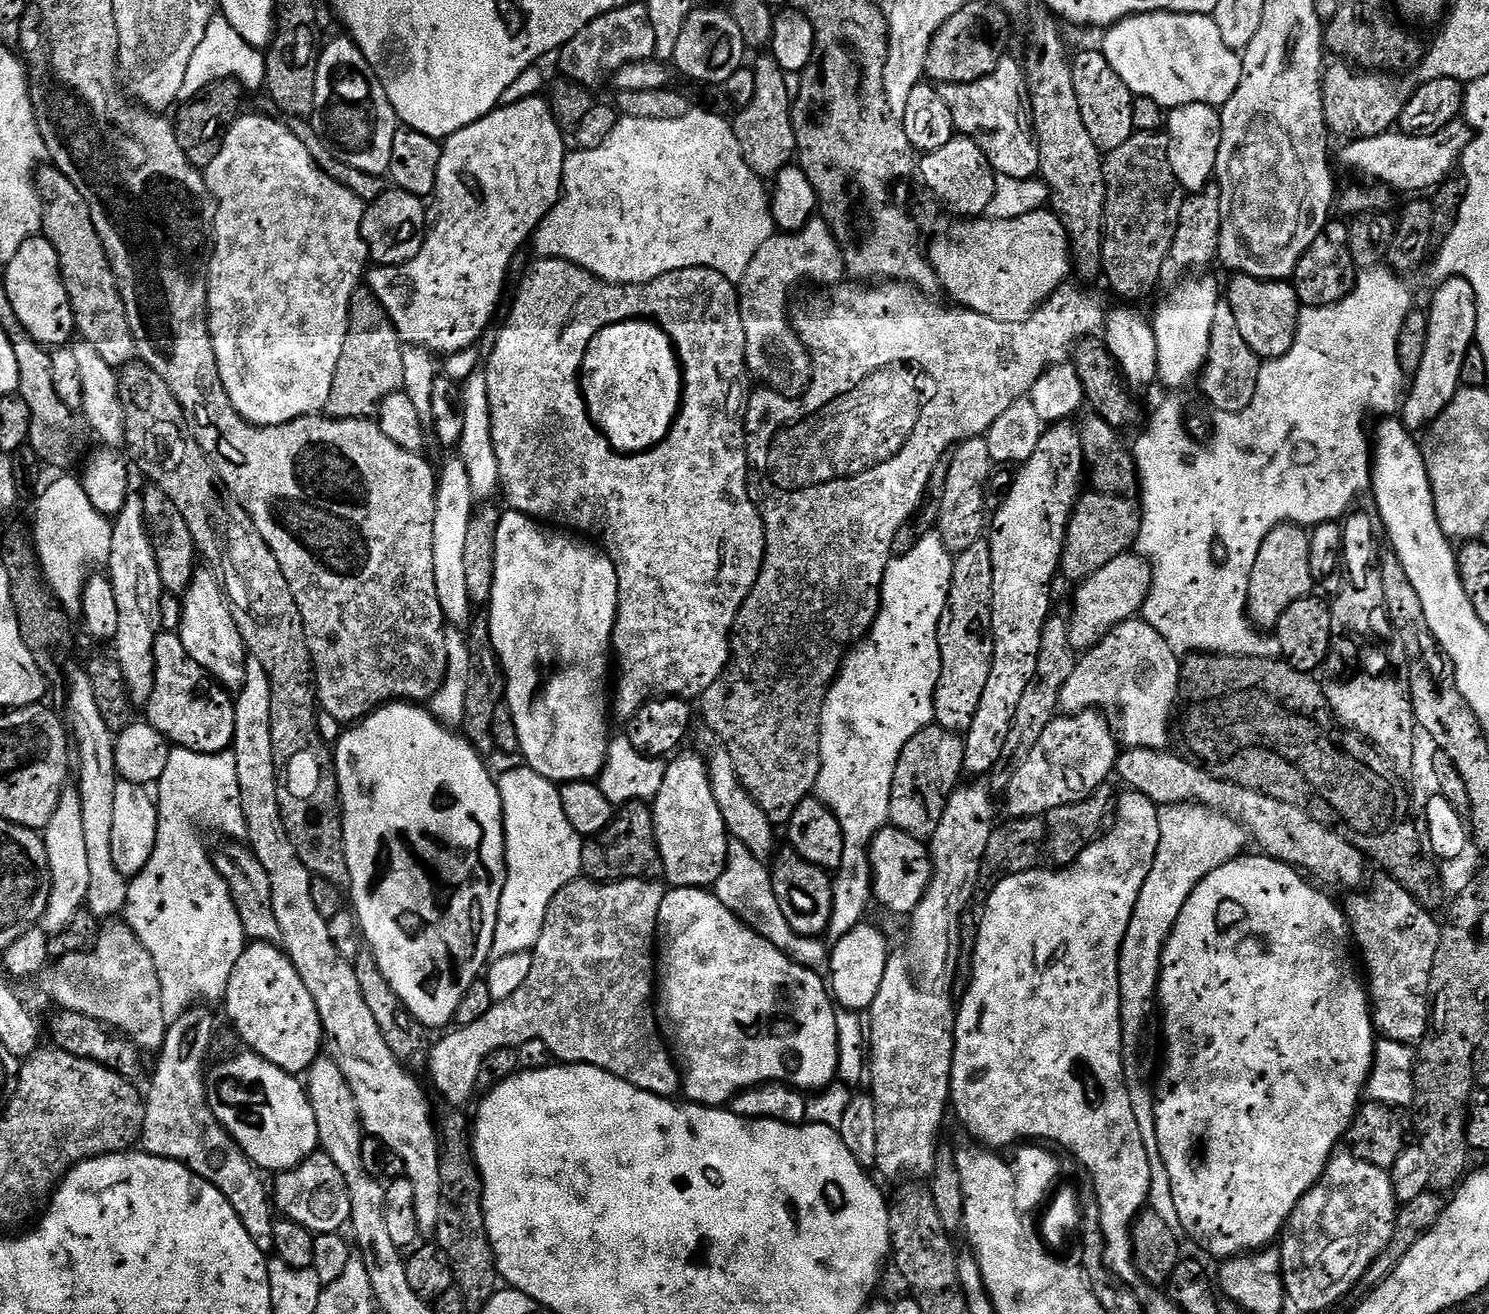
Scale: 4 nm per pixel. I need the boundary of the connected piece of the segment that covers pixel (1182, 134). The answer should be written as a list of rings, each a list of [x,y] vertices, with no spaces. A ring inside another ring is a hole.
[[[1192,103],[1173,109],[1169,113],[1168,135],[1171,141],[1171,164],[1187,193],[1204,191],[1215,177],[1220,148],[1224,146],[1224,118],[1211,104]]]

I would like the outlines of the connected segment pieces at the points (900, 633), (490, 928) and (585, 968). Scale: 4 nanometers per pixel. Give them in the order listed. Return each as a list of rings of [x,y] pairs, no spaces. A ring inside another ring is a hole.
[[[936,530],[923,533],[908,553],[889,559],[884,581],[880,584],[880,610],[871,621],[870,631],[863,642],[857,643],[847,653],[849,656],[843,657],[832,687],[824,693],[824,705],[820,711],[820,769],[814,796],[831,810],[844,835],[842,862],[835,869],[832,882],[834,906],[826,933],[832,942],[840,940],[842,934],[850,934],[850,930],[865,919],[864,911],[872,896],[868,849],[881,828],[889,823],[890,790],[898,758],[906,742],[934,720],[936,683],[942,667],[938,646],[940,619],[948,607],[953,563],[953,553],[948,551]]]
[[[393,702],[383,705],[351,725],[334,744],[336,765],[336,791],[340,794],[340,814],[344,817],[344,853],[348,863],[348,884],[352,888],[354,915],[360,922],[360,931],[367,947],[376,957],[386,982],[394,988],[394,994],[429,1030],[447,1029],[456,1019],[458,1002],[462,994],[470,990],[475,980],[481,979],[492,956],[494,926],[498,926],[498,906],[502,902],[502,890],[506,882],[504,865],[504,807],[499,783],[482,759],[459,731],[444,727],[432,716],[427,707],[412,702]]]
[[[578,878],[574,882],[570,882],[562,890],[558,890],[558,894],[554,894],[554,902],[550,902],[550,906],[546,910],[546,922],[542,926],[542,934],[538,938],[536,947],[531,951],[532,965],[530,966],[530,974],[527,976],[526,982],[522,982],[522,986],[518,986],[518,990],[514,990],[514,994],[510,994],[510,998],[493,1003],[491,1010],[484,1017],[478,1018],[478,1022],[474,1022],[465,1028],[457,1027],[455,1029],[456,1032],[449,1031],[447,1034],[444,1034],[449,1034],[449,1036],[444,1036],[441,1040],[439,1037],[433,1043],[430,1053],[432,1080],[436,1083],[437,1090],[448,1099],[445,1101],[452,1106],[464,1106],[464,1103],[471,1098],[472,1092],[475,1093],[477,1091],[476,1079],[478,1078],[478,1070],[481,1069],[482,1062],[485,1061],[486,1056],[502,1047],[517,1049],[520,1044],[528,1042],[530,1039],[541,1039],[549,1047],[551,1055],[557,1061],[565,1064],[593,1064],[610,1074],[614,1074],[618,1078],[622,1078],[626,1082],[630,1082],[630,1086],[634,1086],[638,1090],[646,1090],[655,1096],[675,1097],[677,1095],[675,1092],[679,1093],[681,1091],[682,1077],[680,1069],[676,1067],[676,1061],[672,1059],[672,1054],[668,1051],[664,1037],[660,1035],[660,1026],[656,1023],[656,1009],[654,1007],[657,962],[657,957],[654,953],[658,948],[656,919],[658,918],[658,910],[662,906],[662,898],[665,891],[665,885],[659,879],[597,882],[587,878]]]

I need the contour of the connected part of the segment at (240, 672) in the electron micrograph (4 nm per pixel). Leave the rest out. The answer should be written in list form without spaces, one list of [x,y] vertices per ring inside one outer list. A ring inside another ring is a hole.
[[[197,570],[192,574],[192,581],[188,583],[182,603],[180,605],[180,627],[178,635],[182,646],[186,646],[186,654],[202,666],[221,688],[238,690],[244,685],[246,678],[246,649],[244,639],[236,625],[237,613],[233,605],[228,604],[219,576],[211,570]]]

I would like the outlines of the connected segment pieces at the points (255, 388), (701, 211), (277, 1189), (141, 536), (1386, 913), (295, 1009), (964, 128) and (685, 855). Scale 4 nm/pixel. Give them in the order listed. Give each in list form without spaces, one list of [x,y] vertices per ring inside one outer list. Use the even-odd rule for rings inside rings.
[[[244,114],[232,123],[232,127],[228,129],[227,134],[224,136],[222,150],[218,150],[218,158],[214,158],[214,162],[210,162],[210,166],[206,170],[206,179],[208,181],[208,189],[212,191],[212,198],[216,201],[216,220],[212,224],[212,231],[210,233],[210,255],[206,260],[206,267],[208,269],[208,325],[210,326],[210,338],[214,342],[214,358],[218,362],[218,374],[222,378],[222,384],[226,390],[226,394],[230,398],[230,402],[234,406],[237,414],[247,424],[254,424],[258,428],[289,424],[291,420],[297,420],[303,416],[315,416],[323,413],[330,402],[330,386],[334,386],[334,370],[338,370],[338,358],[342,358],[342,346],[346,342],[350,298],[354,294],[354,290],[361,287],[362,281],[366,276],[366,269],[370,264],[368,247],[362,238],[362,218],[364,217],[366,207],[365,201],[359,200],[354,194],[350,194],[350,190],[346,190],[346,186],[342,186],[334,178],[327,176],[316,165],[314,158],[310,154],[310,150],[306,150],[306,146],[302,146],[302,142],[294,135],[291,127],[287,123],[279,124],[278,121],[271,120],[268,116],[247,116],[247,114]]]
[[[694,110],[678,120],[651,120],[621,115],[614,130],[597,148],[572,151],[564,157],[564,187],[560,193],[560,200],[548,211],[548,216],[536,227],[534,233],[537,257],[576,264],[580,268],[585,268],[591,276],[596,276],[608,284],[645,284],[662,274],[687,268],[718,270],[718,274],[722,274],[727,280],[738,282],[746,274],[746,266],[750,266],[754,254],[762,250],[762,242],[777,235],[778,229],[772,217],[770,196],[766,191],[765,181],[748,165],[737,129],[733,125],[731,128],[722,117],[715,116],[712,112]]]
[[[322,1150],[305,1158],[296,1168],[279,1173],[276,1185],[271,1185],[270,1196],[274,1208],[285,1220],[293,1220],[306,1226],[313,1234],[340,1232],[350,1221],[350,1194],[346,1190],[346,1178],[338,1166]]]
[[[129,499],[115,517],[112,526],[112,545],[106,561],[106,572],[114,586],[114,602],[118,602],[118,630],[114,637],[114,661],[122,670],[129,701],[133,705],[147,705],[154,688],[154,642],[162,631],[159,600],[165,594],[160,576],[156,573],[156,559],[152,537],[144,519],[144,505],[139,499]]]
[[[1383,878],[1368,896],[1352,894],[1346,903],[1348,926],[1351,939],[1358,952],[1364,955],[1362,972],[1366,977],[1366,987],[1370,997],[1372,1023],[1379,1035],[1386,1040],[1409,1046],[1419,1045],[1430,1027],[1430,978],[1434,970],[1434,954],[1438,954],[1441,925],[1429,909],[1418,903],[1408,891],[1391,878]]]
[[[252,942],[245,947],[242,958],[238,958],[230,974],[228,985],[224,987],[223,1004],[228,1011],[227,1023],[240,1036],[243,1047],[249,1052],[255,1052],[266,1062],[278,1066],[282,1071],[307,1073],[313,1062],[321,1057],[320,1047],[325,1047],[326,1037],[318,1006],[314,998],[310,998],[310,990],[306,990],[306,982],[302,982],[290,958],[277,945]]]
[[[1005,58],[1000,61],[998,70],[993,76],[988,76],[985,80],[975,80],[973,84],[945,84],[942,88],[942,95],[944,101],[949,104],[952,108],[952,113],[954,114],[954,120],[956,122],[956,127],[959,129],[963,135],[967,136],[970,140],[975,140],[976,145],[982,149],[984,153],[988,156],[988,161],[992,164],[992,171],[1001,175],[1009,176],[1010,178],[1018,178],[1019,180],[1031,180],[1033,177],[1040,172],[1040,143],[1036,140],[1036,134],[1034,131],[1034,117],[1032,115],[1032,110],[1030,107],[1030,97],[1028,94],[1028,81],[1026,79],[1026,72],[1023,67],[1020,68],[1015,64],[1011,58]]]
[[[683,752],[667,761],[662,786],[658,786],[656,799],[650,804],[656,848],[662,858],[663,879],[672,888],[708,888],[715,885],[728,863],[730,837],[714,802],[703,755]]]

